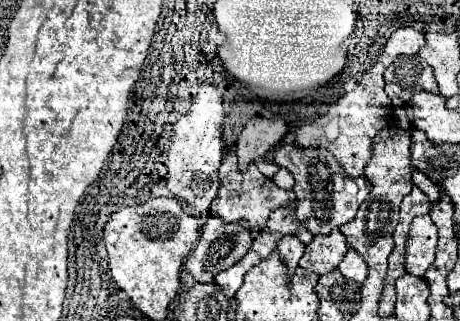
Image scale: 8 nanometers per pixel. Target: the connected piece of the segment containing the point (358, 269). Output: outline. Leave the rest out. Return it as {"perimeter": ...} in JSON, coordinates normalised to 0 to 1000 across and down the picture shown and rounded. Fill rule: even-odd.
{"perimeter":[[[765,776],[752,788],[752,801],[743,807],[743,819],[735,826],[735,844],[774,882],[791,882],[796,857],[800,857],[800,832],[791,826],[791,807],[783,794],[774,794]]]}

